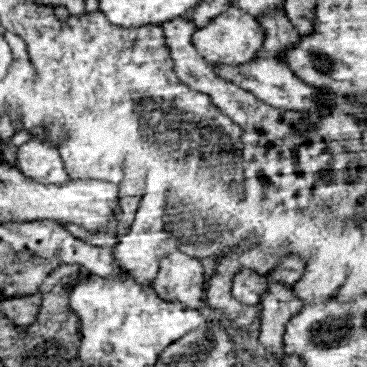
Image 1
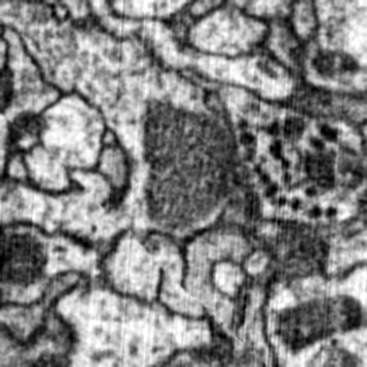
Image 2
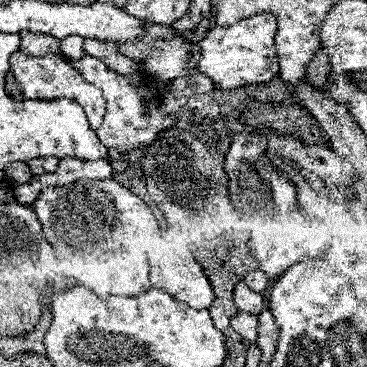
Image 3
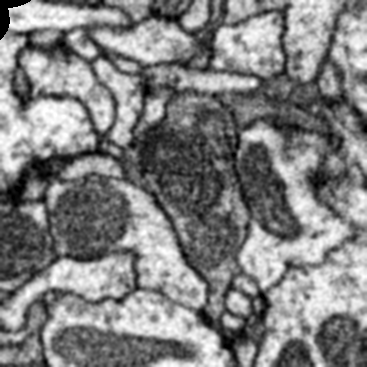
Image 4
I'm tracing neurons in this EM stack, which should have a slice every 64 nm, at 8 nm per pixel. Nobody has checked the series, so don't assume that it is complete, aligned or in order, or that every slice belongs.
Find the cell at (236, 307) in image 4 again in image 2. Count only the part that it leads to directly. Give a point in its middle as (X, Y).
(228, 278)

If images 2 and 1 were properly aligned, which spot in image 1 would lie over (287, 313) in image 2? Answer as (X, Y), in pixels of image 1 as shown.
(307, 326)

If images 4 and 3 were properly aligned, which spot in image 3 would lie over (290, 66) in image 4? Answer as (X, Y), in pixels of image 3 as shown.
(283, 67)

